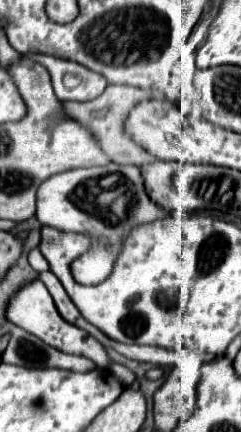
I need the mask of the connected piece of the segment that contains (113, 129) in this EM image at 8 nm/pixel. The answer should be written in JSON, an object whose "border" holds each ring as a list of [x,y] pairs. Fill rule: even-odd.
{"border":[[[107,86],[105,92],[89,102],[65,102],[65,112],[79,120],[81,124],[85,124],[103,144],[103,150],[107,152],[107,156],[113,162],[119,164],[135,164],[135,166],[143,166],[143,164],[151,164],[157,158],[151,156],[145,148],[139,148],[135,144],[135,140],[131,140],[131,136],[127,136],[127,128],[123,128],[123,120],[127,120],[129,110],[139,102],[145,100],[145,92],[141,88],[133,88],[133,86]]]}

